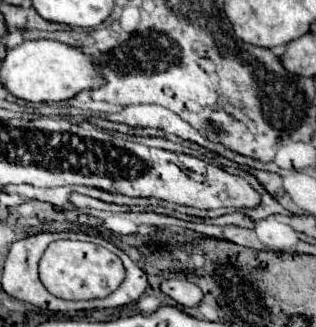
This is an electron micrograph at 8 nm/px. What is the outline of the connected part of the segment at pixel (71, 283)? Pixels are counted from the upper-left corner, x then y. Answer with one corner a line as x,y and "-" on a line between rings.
57,240
45,250
39,276
45,288
63,300
95,300
107,296
107,250
91,242

